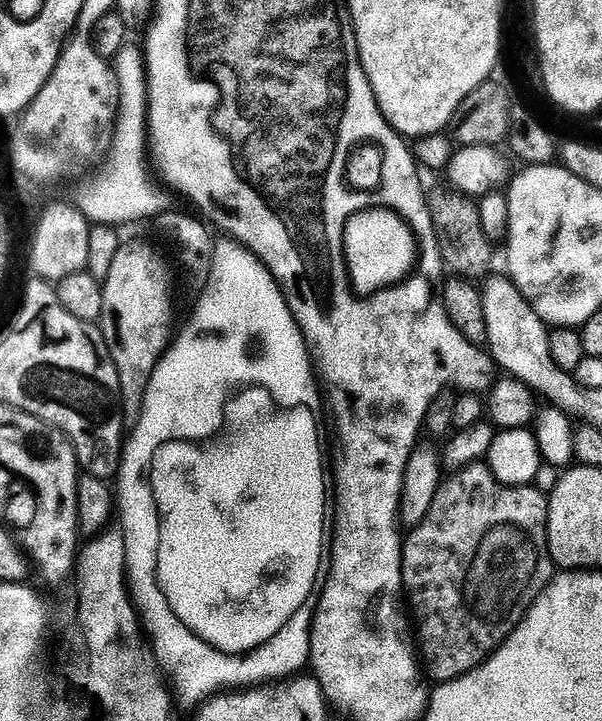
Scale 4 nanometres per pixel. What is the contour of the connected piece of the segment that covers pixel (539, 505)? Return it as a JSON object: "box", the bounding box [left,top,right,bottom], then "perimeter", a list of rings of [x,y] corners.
{"box":[403,465,550,682],"perimeter":[[[469,465],[472,472],[467,472],[461,468],[451,478],[441,485],[437,490],[433,504],[429,508],[423,521],[417,523],[412,533],[407,533],[403,541],[404,550],[404,574],[403,587],[412,595],[412,608],[416,611],[416,620],[420,623],[420,636],[418,632],[418,644],[422,651],[422,662],[426,667],[426,672],[436,679],[436,682],[447,682],[449,680],[459,680],[461,676],[470,674],[476,668],[481,668],[485,662],[491,658],[492,653],[496,652],[512,635],[512,631],[521,624],[532,608],[534,597],[544,591],[550,579],[548,568],[550,557],[548,555],[548,501],[549,497],[544,496],[536,489],[536,486],[517,486],[508,487],[497,480],[489,465],[483,468],[475,468]]]}

